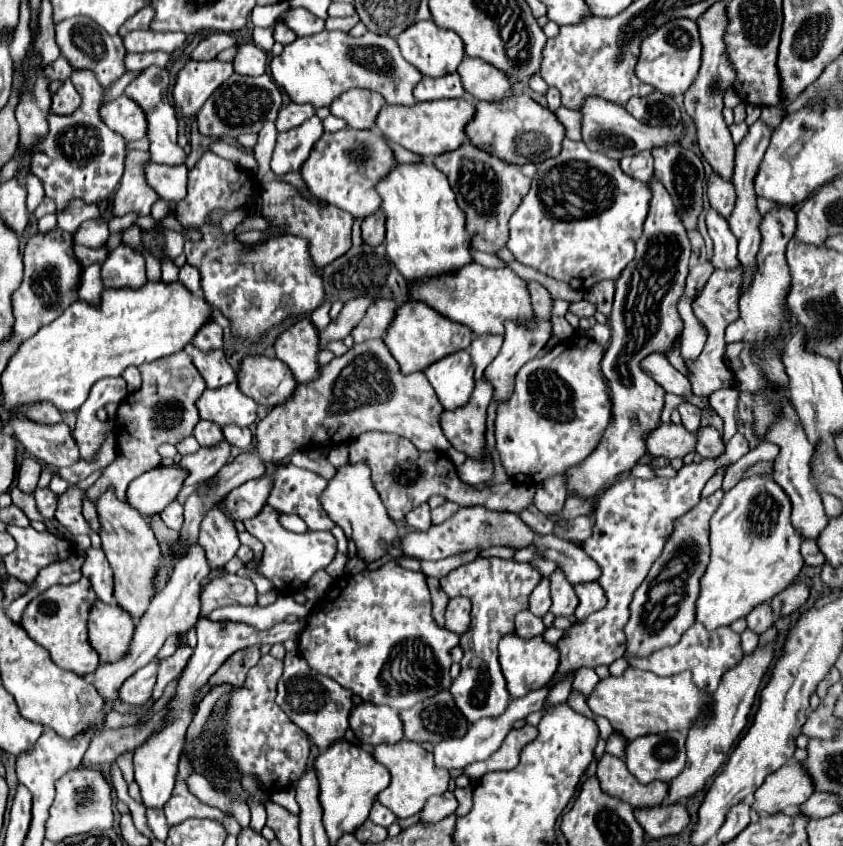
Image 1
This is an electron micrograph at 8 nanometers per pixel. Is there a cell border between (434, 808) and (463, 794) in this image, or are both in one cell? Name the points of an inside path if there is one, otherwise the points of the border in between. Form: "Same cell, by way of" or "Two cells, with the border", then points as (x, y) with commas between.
Two cells, with the border (454, 791), (455, 796), (459, 801), (458, 808), (456, 809), (454, 814)

